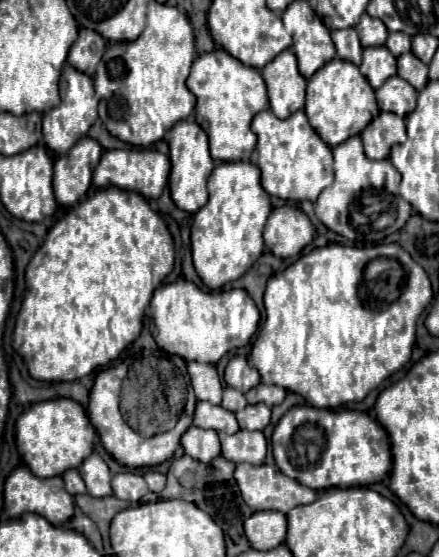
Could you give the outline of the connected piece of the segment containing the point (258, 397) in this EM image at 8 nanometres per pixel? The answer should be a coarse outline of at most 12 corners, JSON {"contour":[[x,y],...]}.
{"contour":[[260,383],[246,393],[250,405],[280,405],[286,389]]}

